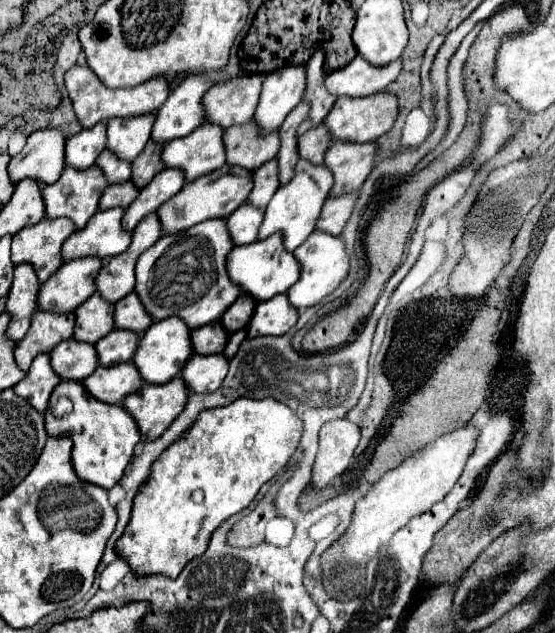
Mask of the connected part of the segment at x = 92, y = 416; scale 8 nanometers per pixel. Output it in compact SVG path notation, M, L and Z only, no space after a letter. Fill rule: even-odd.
M62 380L54 388L48 410L46 410L46 432L48 432L48 436L70 436L74 440L72 462L74 462L76 474L82 480L98 484L106 490L120 482L120 478L134 454L136 444L142 438L136 420L124 410L124 406L104 404L104 402L96 400L92 394L86 392L84 384L76 382L76 380ZM60 396L68 396L74 402L74 410L70 414L56 418L50 408L56 404L56 400Z

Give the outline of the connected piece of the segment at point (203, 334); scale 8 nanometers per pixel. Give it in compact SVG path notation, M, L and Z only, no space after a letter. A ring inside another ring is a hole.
M214 320L206 326L192 330L192 342L194 342L194 348L198 354L224 352L226 342L228 342L228 332L220 320Z

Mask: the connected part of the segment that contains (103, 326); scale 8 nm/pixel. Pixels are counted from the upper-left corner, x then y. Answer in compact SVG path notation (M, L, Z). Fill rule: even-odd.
M98 292L92 294L82 306L78 306L74 314L76 314L74 338L80 342L96 344L100 338L114 330L114 304L106 302Z

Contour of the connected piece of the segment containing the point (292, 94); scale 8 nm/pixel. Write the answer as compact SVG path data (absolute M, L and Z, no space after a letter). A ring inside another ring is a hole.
M286 66L286 70L276 70L274 74L264 76L260 102L254 114L254 120L260 124L262 132L266 134L280 128L284 118L290 114L290 110L302 100L304 92L306 92L306 66Z

